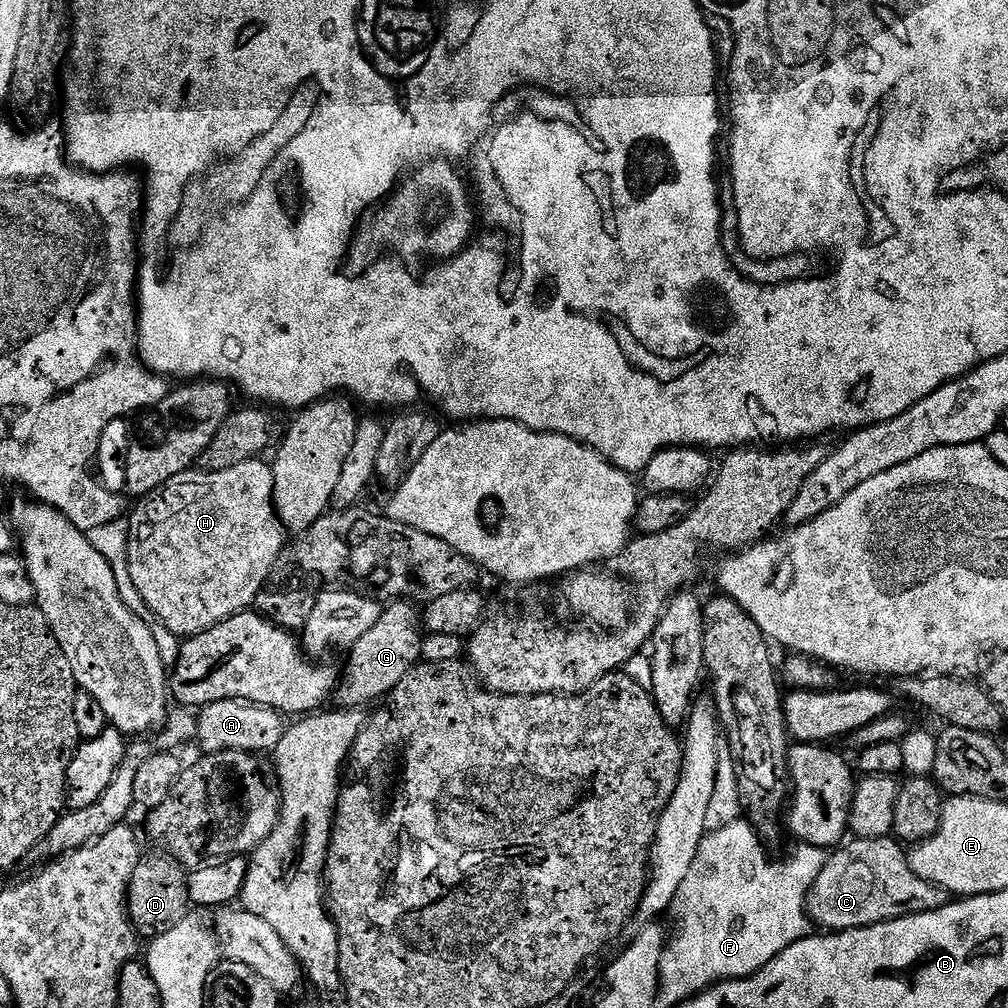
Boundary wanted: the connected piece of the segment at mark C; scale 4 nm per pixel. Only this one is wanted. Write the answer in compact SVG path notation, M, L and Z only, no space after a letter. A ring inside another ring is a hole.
M888 836L877 840L852 838L829 855L822 874L808 891L808 919L813 925L821 924L824 930L865 928L911 912L938 910L949 903L950 894L945 888L914 874L901 841Z

